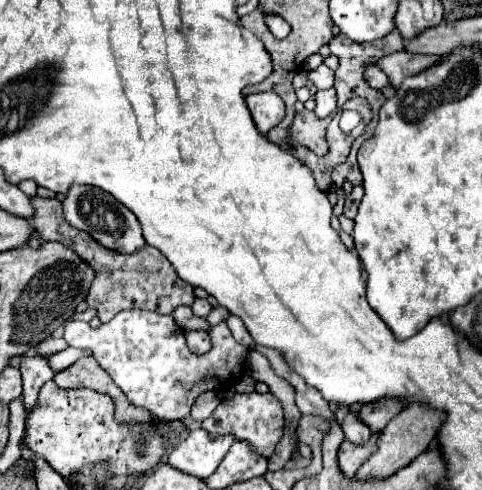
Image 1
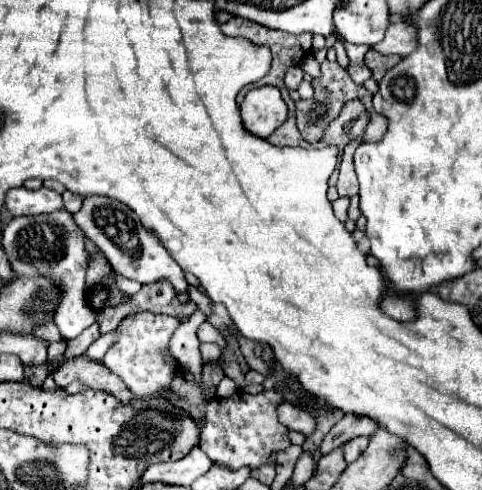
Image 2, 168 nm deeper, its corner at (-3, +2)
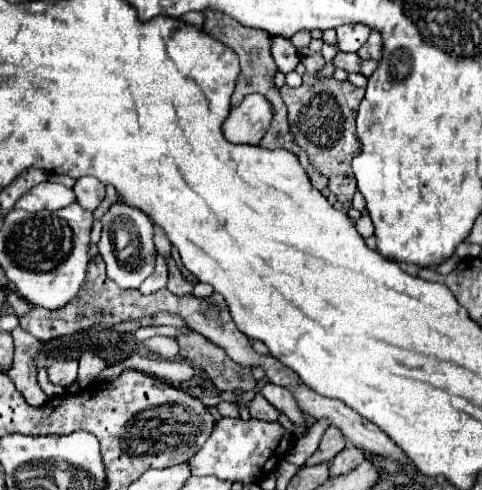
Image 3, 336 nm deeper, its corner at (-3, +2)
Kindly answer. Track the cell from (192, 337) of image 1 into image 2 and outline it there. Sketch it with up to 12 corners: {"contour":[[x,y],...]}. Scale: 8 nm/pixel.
{"contour":[[214,342],[200,344],[206,364],[218,362],[222,348]]}

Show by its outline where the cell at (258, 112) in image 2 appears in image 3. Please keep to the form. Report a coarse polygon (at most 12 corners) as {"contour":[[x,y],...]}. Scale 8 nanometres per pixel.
{"contour":[[248,94],[224,120],[232,144],[258,144],[272,120],[260,94]]}

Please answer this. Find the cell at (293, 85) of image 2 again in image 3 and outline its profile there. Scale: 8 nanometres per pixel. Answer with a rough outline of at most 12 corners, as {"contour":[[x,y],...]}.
{"contour":[[272,38],[270,52],[280,72],[296,68],[290,38]]}

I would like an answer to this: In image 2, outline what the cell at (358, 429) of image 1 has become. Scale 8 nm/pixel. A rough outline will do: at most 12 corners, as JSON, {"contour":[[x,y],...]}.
{"contour":[[352,438],[346,442],[344,458],[354,462],[364,448],[368,446],[368,438]]}

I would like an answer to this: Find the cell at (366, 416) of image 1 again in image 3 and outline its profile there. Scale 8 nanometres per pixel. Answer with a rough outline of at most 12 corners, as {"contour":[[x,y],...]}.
{"contour":[[334,426],[324,432],[318,450],[306,466],[330,462],[344,450],[342,432]]}

